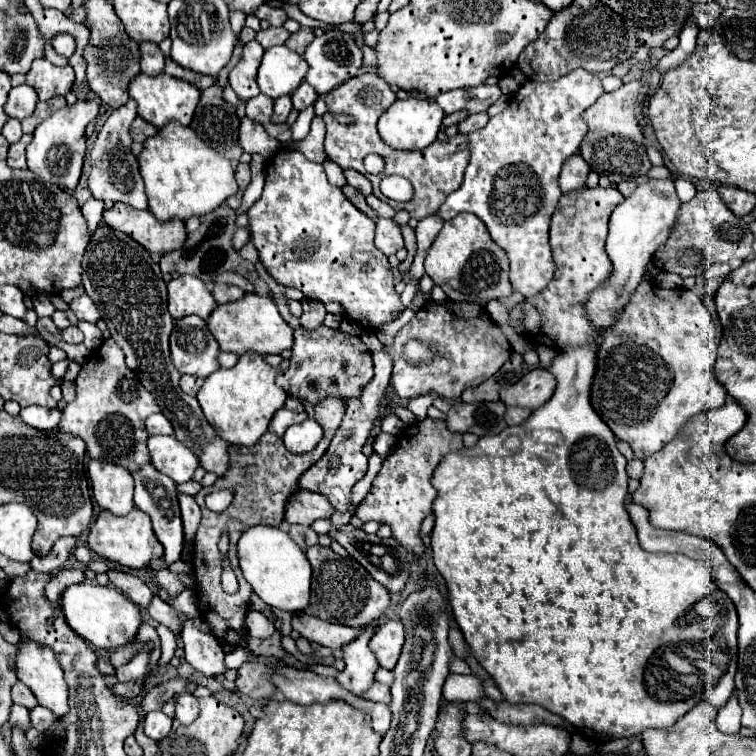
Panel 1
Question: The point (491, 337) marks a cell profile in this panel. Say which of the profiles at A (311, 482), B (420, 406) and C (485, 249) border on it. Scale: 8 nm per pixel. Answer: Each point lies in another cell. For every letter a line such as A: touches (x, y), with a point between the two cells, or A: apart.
A: touches (392, 365)
B: touches (420, 395)
C: touches (467, 302)

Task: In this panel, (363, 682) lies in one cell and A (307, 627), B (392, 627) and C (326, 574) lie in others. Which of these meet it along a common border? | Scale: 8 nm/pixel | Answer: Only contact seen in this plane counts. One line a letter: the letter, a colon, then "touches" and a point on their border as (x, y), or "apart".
A: touches (352, 639)
B: touches (371, 649)
C: touches (370, 621)

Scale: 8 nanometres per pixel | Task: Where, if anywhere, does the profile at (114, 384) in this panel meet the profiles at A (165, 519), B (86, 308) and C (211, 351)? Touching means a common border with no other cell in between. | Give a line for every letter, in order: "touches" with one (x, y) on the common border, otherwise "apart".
A: touches (141, 466)
B: apart
C: apart

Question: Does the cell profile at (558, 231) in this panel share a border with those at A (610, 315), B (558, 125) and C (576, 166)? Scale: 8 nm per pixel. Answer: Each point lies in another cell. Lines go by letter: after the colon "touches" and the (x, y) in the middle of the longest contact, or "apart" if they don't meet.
A: touches (608, 273)
B: touches (551, 251)
C: touches (574, 189)

